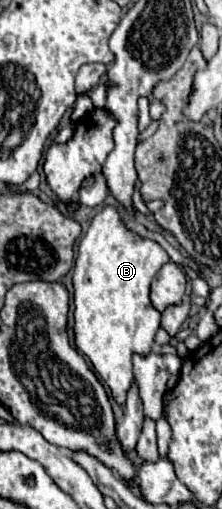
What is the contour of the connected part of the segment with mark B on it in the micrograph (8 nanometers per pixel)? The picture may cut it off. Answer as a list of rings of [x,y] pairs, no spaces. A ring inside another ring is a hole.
[[[106,205],[94,215],[86,237],[78,245],[72,273],[76,347],[90,359],[94,371],[120,405],[134,379],[132,353],[146,355],[154,345],[160,311],[150,301],[150,281],[168,261],[168,253],[154,239],[126,227],[114,205]]]

